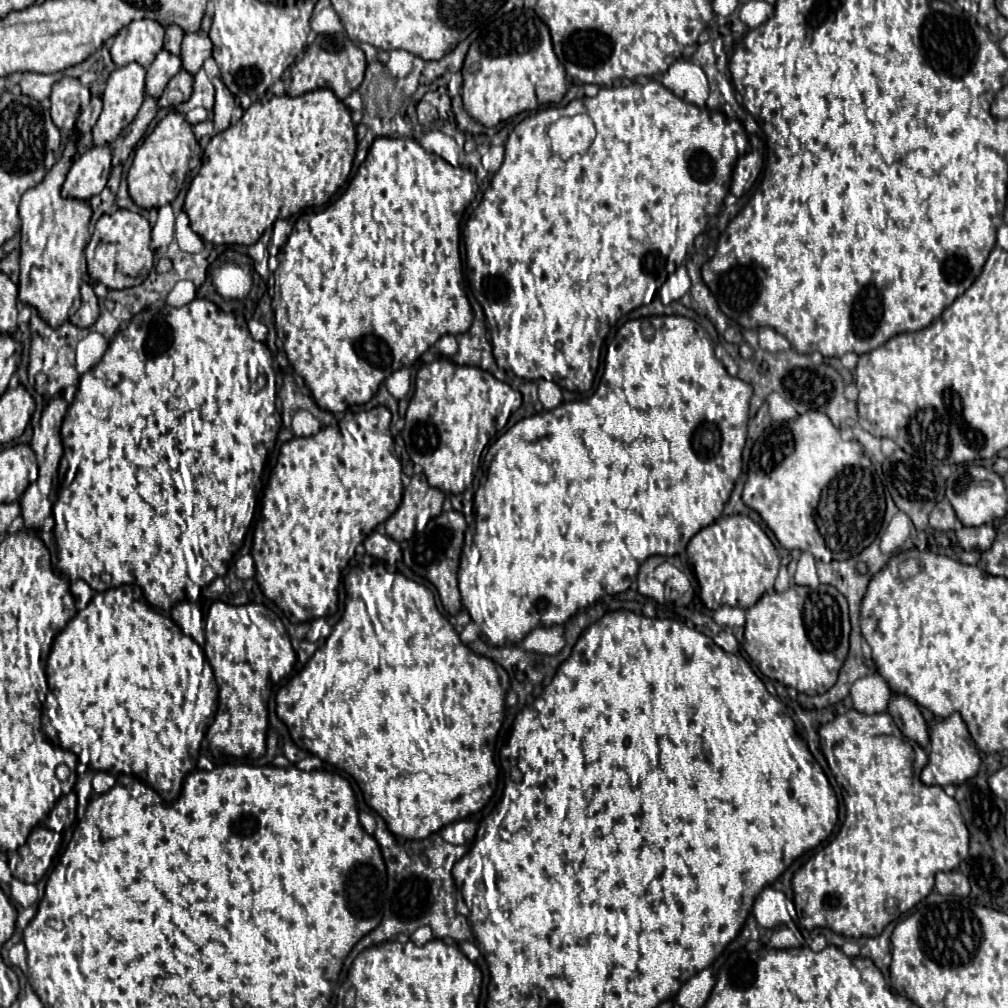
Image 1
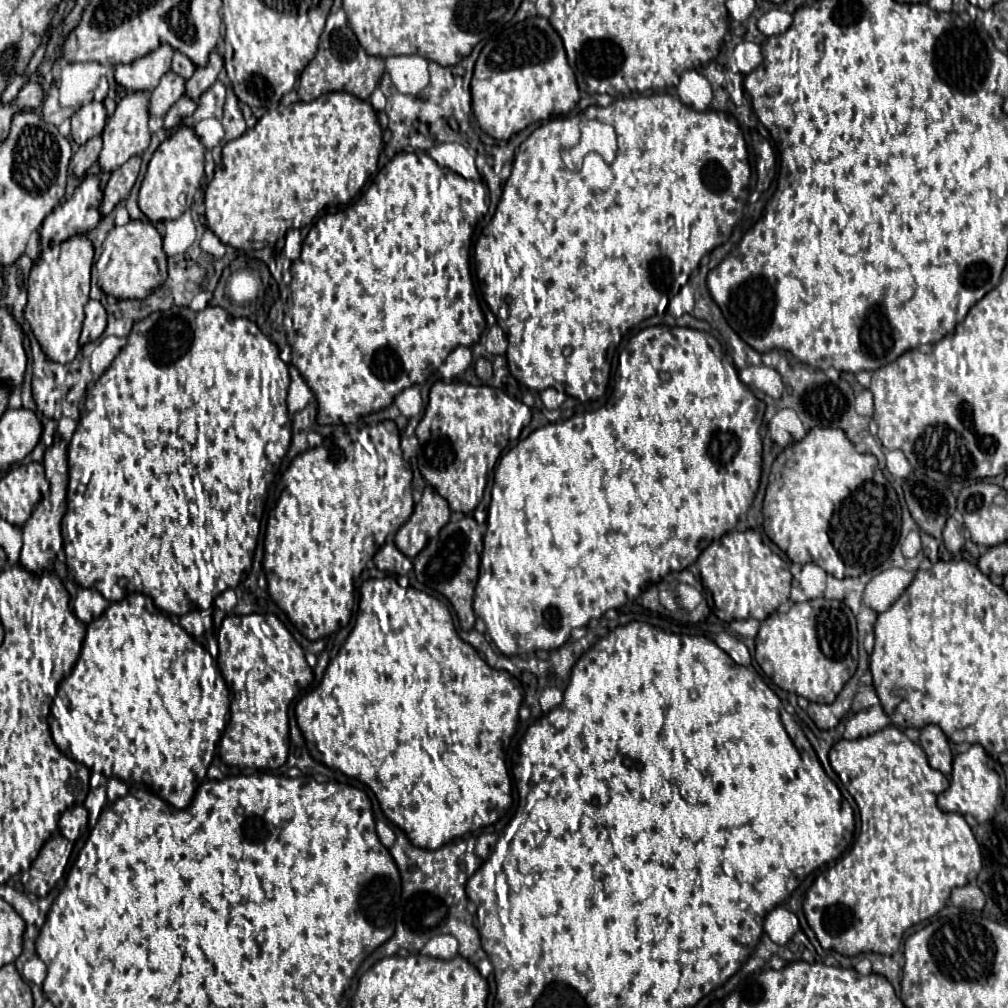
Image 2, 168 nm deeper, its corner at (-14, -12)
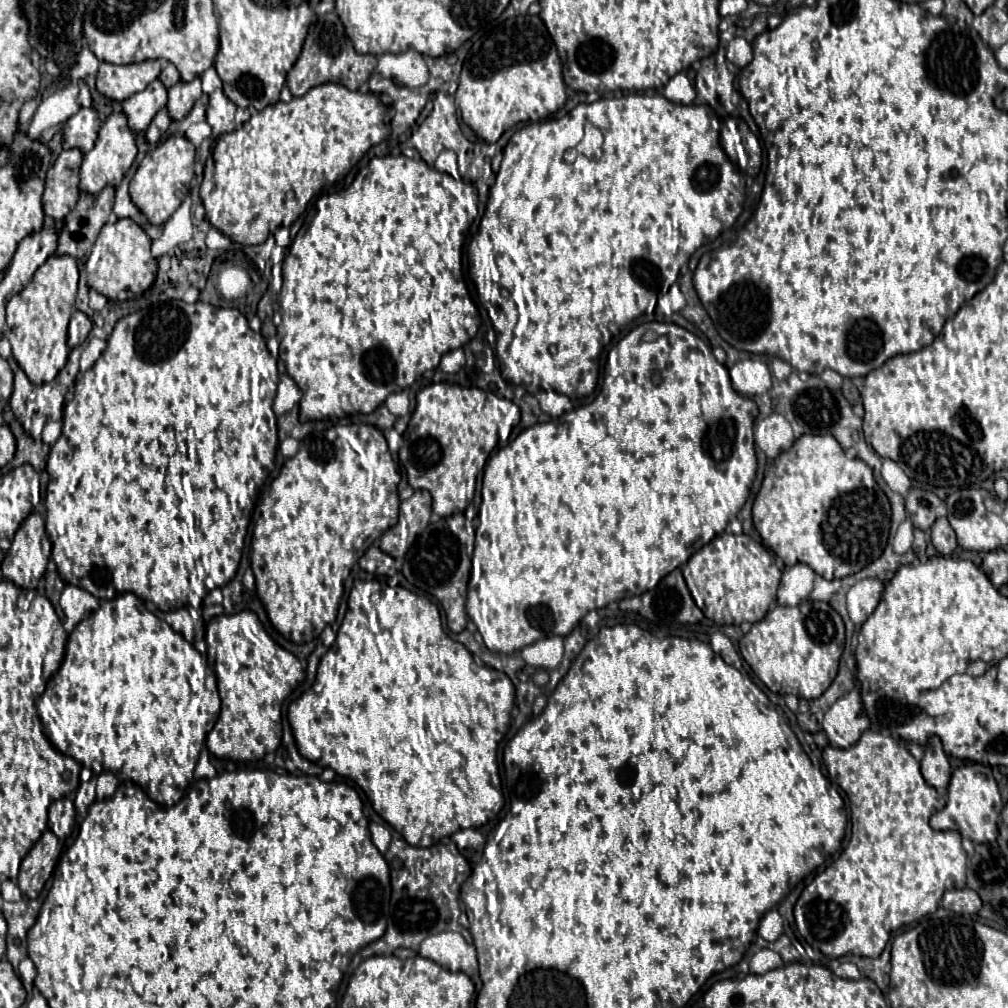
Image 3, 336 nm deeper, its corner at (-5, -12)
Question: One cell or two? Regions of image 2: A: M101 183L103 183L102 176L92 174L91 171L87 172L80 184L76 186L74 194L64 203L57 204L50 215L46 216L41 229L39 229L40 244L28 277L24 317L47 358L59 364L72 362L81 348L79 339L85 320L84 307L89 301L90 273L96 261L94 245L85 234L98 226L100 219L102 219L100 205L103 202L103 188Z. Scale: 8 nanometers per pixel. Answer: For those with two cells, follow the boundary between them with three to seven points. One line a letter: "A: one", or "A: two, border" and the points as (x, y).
A: two, border (84, 234), (75, 233), (62, 241), (56, 242), (44, 242), (40, 239)

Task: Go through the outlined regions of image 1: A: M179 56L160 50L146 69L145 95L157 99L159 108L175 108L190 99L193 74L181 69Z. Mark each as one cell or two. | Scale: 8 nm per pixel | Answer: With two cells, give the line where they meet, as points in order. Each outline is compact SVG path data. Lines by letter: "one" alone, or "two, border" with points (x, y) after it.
A: two, border (180, 68), (167, 82), (157, 99)

